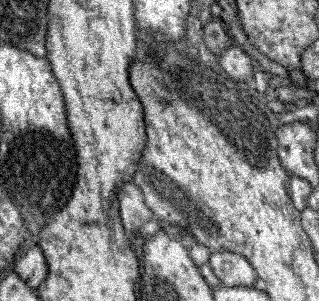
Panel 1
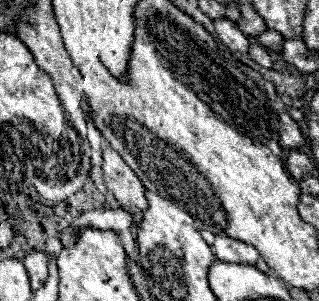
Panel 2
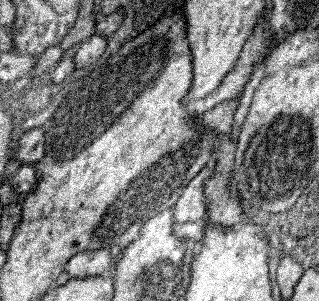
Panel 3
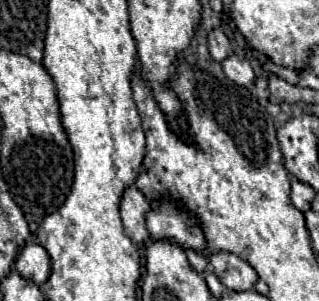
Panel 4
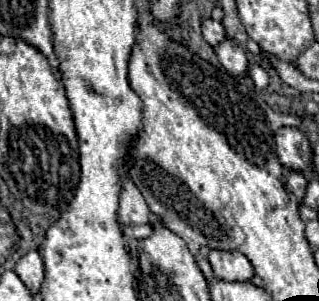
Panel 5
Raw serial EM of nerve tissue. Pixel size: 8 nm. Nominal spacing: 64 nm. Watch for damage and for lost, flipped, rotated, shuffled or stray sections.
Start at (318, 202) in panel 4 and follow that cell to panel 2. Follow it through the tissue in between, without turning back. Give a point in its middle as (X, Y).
(312, 185)

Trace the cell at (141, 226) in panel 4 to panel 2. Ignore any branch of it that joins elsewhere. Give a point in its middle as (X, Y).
(119, 177)

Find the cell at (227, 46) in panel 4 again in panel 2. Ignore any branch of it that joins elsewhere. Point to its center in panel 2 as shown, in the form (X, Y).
(211, 7)

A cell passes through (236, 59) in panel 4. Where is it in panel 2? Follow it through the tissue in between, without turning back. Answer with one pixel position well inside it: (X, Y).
(229, 33)

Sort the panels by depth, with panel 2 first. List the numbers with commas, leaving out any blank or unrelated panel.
2, 3, 5, 1, 4

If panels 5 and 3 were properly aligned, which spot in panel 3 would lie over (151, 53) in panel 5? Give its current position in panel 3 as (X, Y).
(167, 53)

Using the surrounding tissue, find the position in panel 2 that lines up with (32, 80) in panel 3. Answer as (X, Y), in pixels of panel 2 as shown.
(293, 69)

